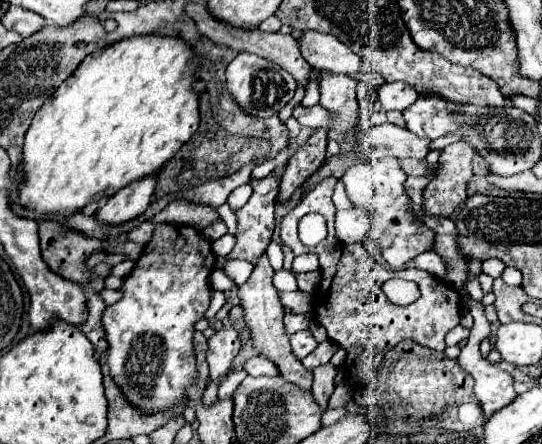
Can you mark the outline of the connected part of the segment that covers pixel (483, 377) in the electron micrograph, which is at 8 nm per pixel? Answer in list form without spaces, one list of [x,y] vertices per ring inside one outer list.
[[[468,298],[469,313],[474,319],[474,324],[470,329],[470,334],[468,337],[467,345],[461,349],[459,357],[457,357],[457,363],[475,379],[475,387],[473,387],[473,393],[475,397],[479,399],[481,403],[481,409],[485,413],[485,417],[491,417],[497,409],[509,405],[513,399],[515,399],[515,389],[513,389],[513,377],[499,369],[497,365],[491,365],[487,359],[483,359],[483,355],[480,352],[480,343],[483,340],[483,337],[489,337],[491,333],[491,323],[487,321],[484,313],[484,306],[482,303],[475,301],[472,298]]]

